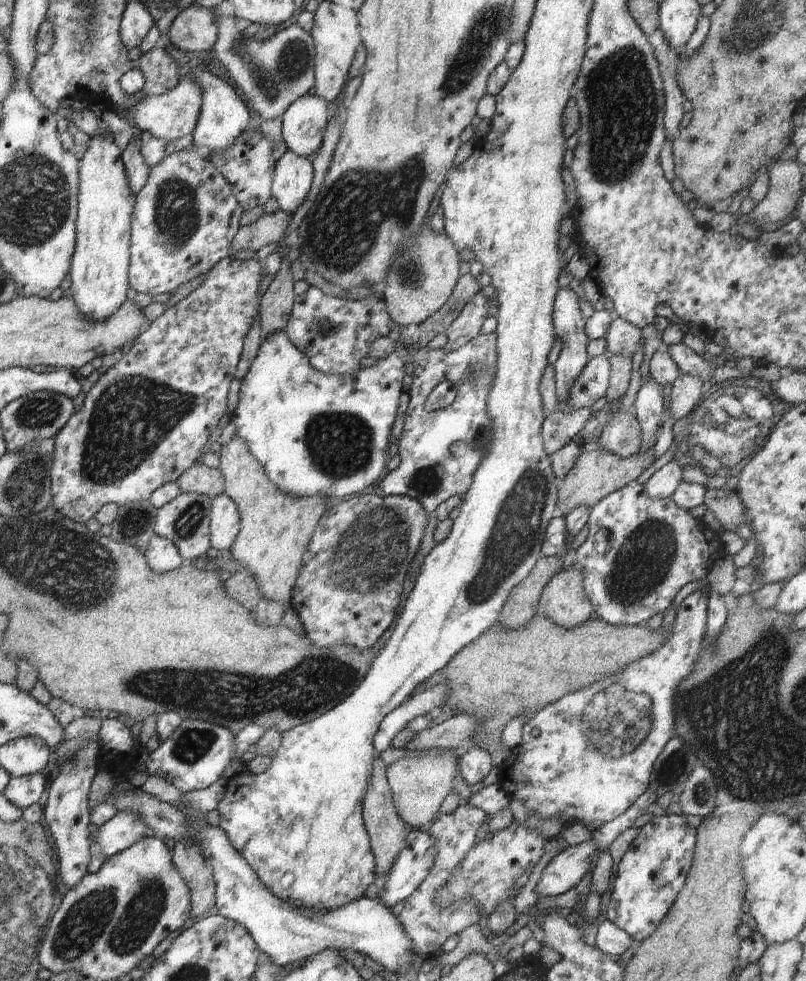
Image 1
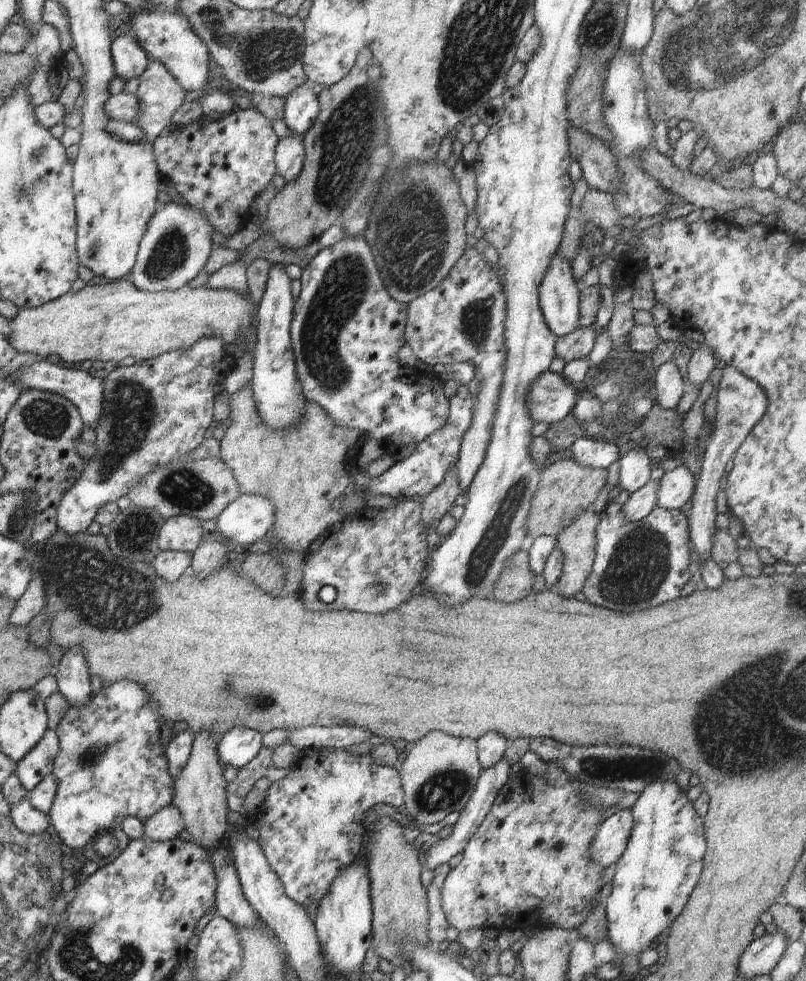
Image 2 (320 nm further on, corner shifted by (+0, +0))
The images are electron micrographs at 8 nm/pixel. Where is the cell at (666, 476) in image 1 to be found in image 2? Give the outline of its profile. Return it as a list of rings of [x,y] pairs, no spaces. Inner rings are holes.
[[[659,474],[632,493],[628,502],[622,505],[622,515],[629,522],[637,522],[649,516],[657,507],[657,494],[660,484]]]

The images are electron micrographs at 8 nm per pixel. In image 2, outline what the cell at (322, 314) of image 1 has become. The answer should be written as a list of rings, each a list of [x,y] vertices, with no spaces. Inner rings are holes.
[[[363,236],[345,238],[320,250],[303,270],[302,292],[294,302],[291,340],[296,364],[296,378],[307,401],[314,400],[338,426],[354,428],[372,436],[390,448],[416,446],[426,436],[446,424],[449,404],[443,384],[426,378],[426,392],[418,390],[416,374],[398,362],[398,352],[406,344],[407,305],[400,304],[386,292],[372,252]]]

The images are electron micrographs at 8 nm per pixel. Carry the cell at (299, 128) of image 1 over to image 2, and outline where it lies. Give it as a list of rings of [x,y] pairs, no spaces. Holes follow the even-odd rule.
[[[302,85],[284,100],[284,122],[296,136],[302,137],[318,119],[320,104],[317,95],[308,86]]]

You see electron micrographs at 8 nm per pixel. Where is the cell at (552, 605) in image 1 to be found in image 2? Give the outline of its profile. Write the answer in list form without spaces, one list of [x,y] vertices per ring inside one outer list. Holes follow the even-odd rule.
[[[588,509],[580,514],[566,530],[562,530],[557,539],[557,546],[564,556],[562,574],[558,576],[558,582],[552,590],[562,598],[574,598],[578,592],[582,592],[588,576],[592,573],[596,549],[596,526],[598,526],[598,512]]]

